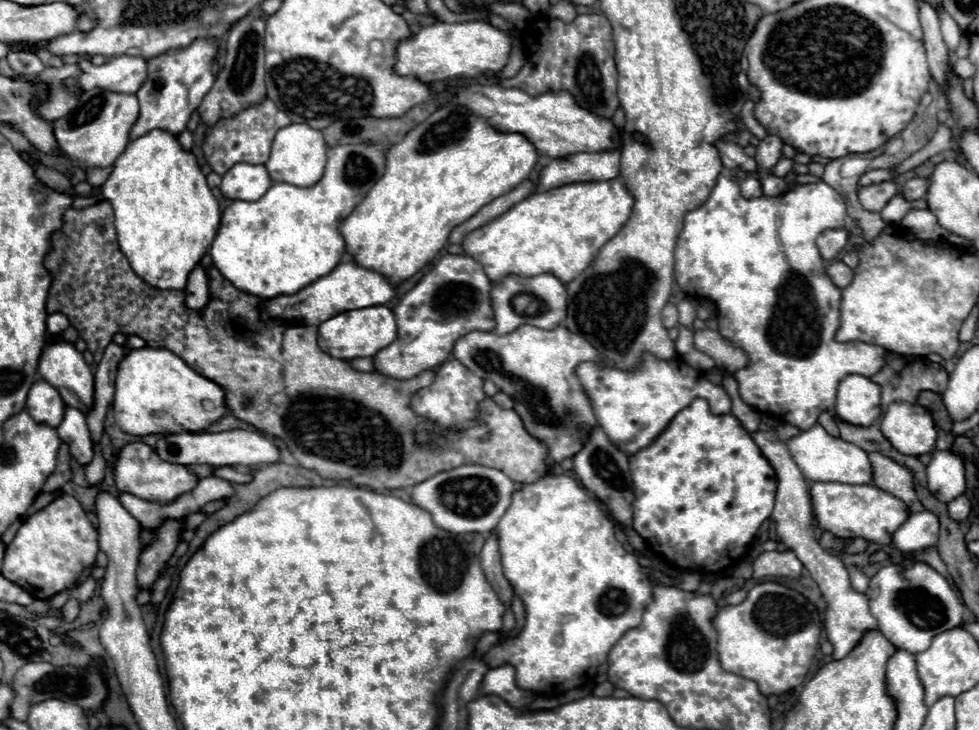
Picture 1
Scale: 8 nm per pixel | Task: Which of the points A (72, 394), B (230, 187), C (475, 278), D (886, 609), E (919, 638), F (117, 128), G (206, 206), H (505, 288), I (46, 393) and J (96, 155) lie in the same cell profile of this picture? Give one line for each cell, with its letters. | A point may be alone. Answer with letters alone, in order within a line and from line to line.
A
B
C
D E
F J
G
H
I

